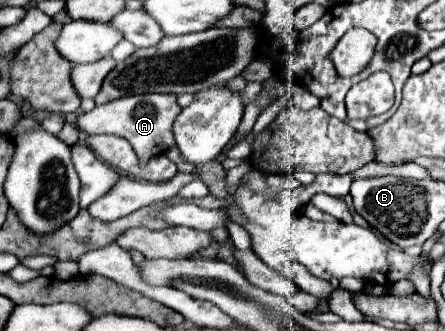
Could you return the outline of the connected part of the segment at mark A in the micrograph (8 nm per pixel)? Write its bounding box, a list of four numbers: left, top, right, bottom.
[76,93,182,161]

